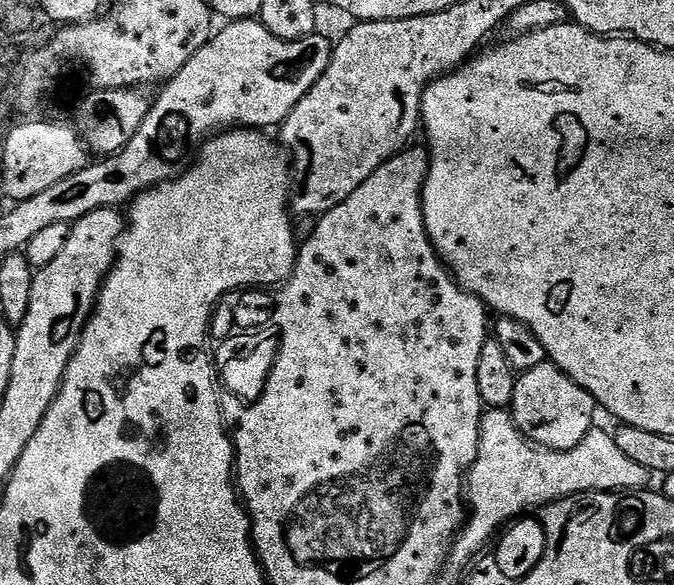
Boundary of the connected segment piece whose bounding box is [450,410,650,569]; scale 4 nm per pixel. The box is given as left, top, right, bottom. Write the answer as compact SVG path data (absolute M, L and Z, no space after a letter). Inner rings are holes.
M485 411L480 418L476 461L466 477L466 504L470 511L450 549L451 567L467 569L505 525L535 509L583 492L633 493L647 489L648 480L647 470L626 458L618 450L615 435L603 432L600 426L593 427L578 446L559 452L527 440L512 421L511 411Z

